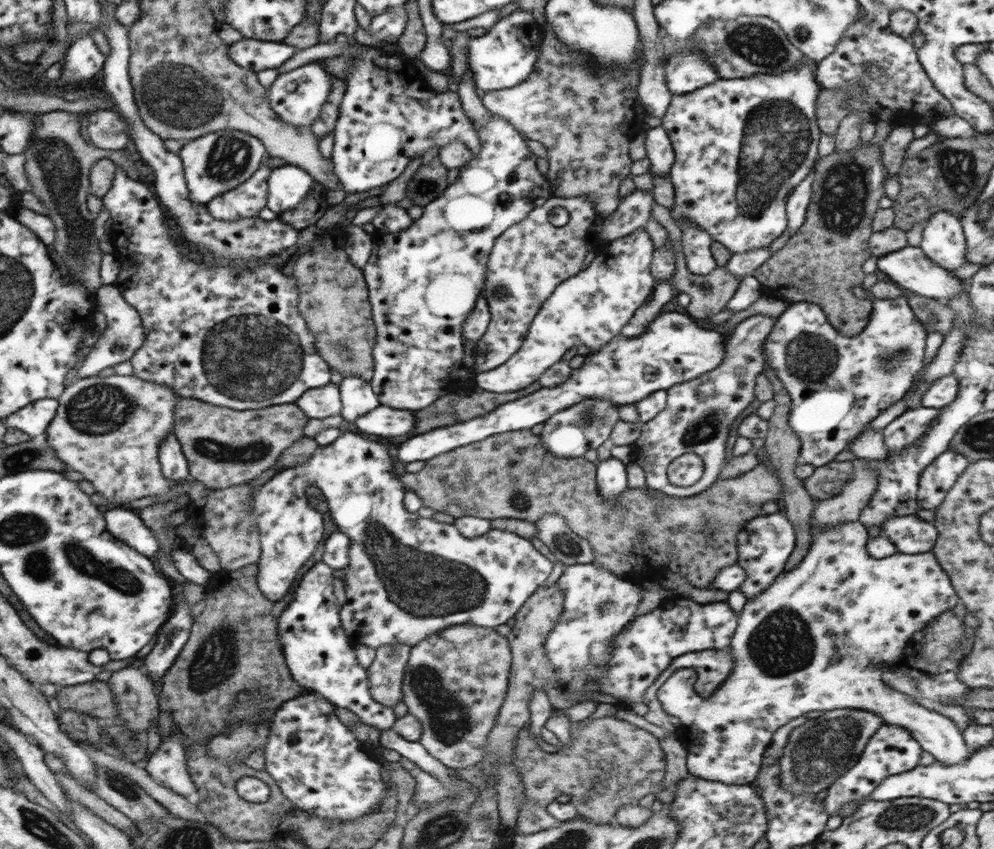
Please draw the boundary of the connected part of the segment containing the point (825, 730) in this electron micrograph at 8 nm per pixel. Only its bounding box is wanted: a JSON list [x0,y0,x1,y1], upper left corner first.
[779,710,884,796]

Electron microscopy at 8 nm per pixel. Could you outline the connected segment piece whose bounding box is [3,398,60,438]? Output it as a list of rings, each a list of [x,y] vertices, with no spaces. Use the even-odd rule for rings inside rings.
[[[43,398],[41,401],[34,401],[26,405],[24,409],[9,414],[3,421],[9,428],[17,428],[32,438],[44,434],[57,416],[60,403],[56,398]]]

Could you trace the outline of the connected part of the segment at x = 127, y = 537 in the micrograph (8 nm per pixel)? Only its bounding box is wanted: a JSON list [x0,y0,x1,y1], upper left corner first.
[105,507,158,557]

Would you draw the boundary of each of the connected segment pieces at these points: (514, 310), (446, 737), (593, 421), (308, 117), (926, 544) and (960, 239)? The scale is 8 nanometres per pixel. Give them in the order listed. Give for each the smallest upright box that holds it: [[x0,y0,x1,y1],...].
[[474,196,602,374],[401,625,512,769],[539,398,620,457],[267,61,333,126],[882,514,938,554],[919,211,966,271]]

